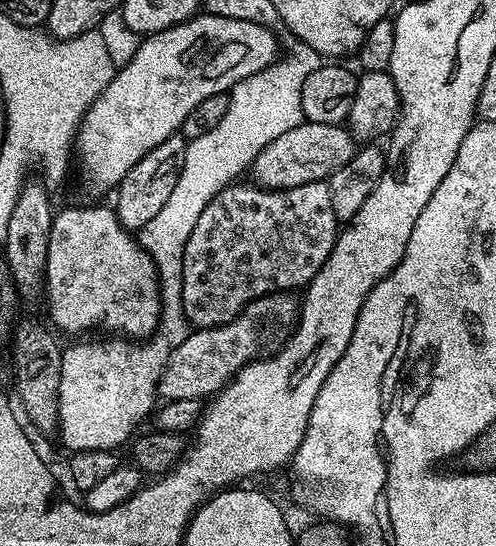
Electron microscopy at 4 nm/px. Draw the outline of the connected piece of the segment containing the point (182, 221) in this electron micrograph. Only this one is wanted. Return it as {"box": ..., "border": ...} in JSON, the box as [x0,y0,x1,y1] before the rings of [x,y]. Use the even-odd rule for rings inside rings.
{"box":[56,34,323,453],"border":[[[287,34],[284,39],[284,47],[291,51],[291,55],[283,54],[281,58],[275,61],[270,67],[266,67],[260,73],[256,73],[252,77],[248,77],[244,81],[240,81],[231,87],[228,94],[230,100],[228,101],[228,113],[224,113],[224,118],[220,121],[220,125],[216,125],[216,129],[208,129],[208,133],[204,133],[204,137],[196,137],[189,140],[186,145],[186,152],[184,153],[184,169],[180,169],[180,181],[176,181],[176,189],[172,189],[172,194],[168,196],[168,202],[164,204],[164,209],[160,209],[160,213],[156,213],[156,217],[152,217],[152,221],[148,221],[142,227],[141,231],[137,232],[136,238],[138,244],[141,245],[152,257],[152,261],[158,270],[158,285],[162,288],[162,318],[158,320],[158,329],[153,335],[149,336],[145,341],[131,341],[126,337],[118,337],[114,344],[111,345],[110,351],[69,351],[69,349],[62,352],[62,371],[66,374],[68,379],[86,379],[86,443],[78,443],[78,417],[60,417],[58,422],[58,429],[56,432],[57,438],[62,438],[62,443],[67,447],[67,452],[73,453],[75,451],[112,451],[117,452],[118,446],[121,443],[129,444],[132,436],[139,430],[138,426],[147,419],[148,416],[155,410],[156,402],[159,398],[158,382],[164,373],[166,363],[170,359],[171,353],[174,351],[176,345],[180,345],[180,341],[184,341],[188,334],[188,324],[186,315],[182,311],[182,258],[184,257],[184,245],[188,245],[188,237],[192,237],[192,229],[196,229],[196,221],[200,221],[200,213],[204,213],[204,209],[208,209],[208,201],[212,201],[212,197],[216,197],[216,193],[220,193],[225,187],[231,186],[235,182],[234,179],[237,175],[246,175],[250,170],[250,166],[256,161],[256,157],[266,145],[272,145],[272,141],[276,141],[276,137],[283,136],[288,133],[288,129],[296,129],[296,125],[304,122],[302,118],[302,106],[300,105],[300,93],[304,89],[304,81],[308,81],[308,73],[312,73],[316,68],[323,66],[323,56],[317,55],[311,47],[304,45],[299,39],[291,34]]]}

